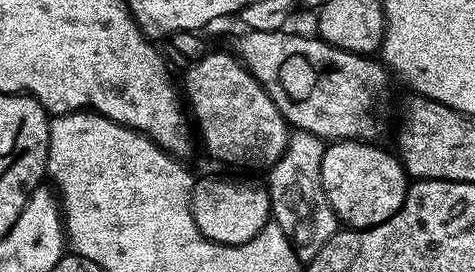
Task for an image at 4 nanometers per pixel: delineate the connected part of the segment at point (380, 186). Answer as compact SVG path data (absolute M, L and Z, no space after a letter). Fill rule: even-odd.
M332 140L324 147L321 182L330 208L345 227L368 230L382 224L402 208L410 179L395 153L387 154L380 144L359 140Z

